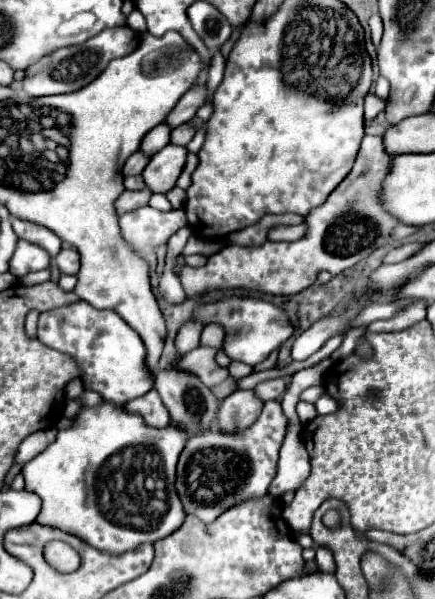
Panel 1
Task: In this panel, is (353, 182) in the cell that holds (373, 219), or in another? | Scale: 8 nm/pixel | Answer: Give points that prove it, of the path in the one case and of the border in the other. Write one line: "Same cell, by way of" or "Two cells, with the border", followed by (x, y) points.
Same cell, by way of (367, 200)

